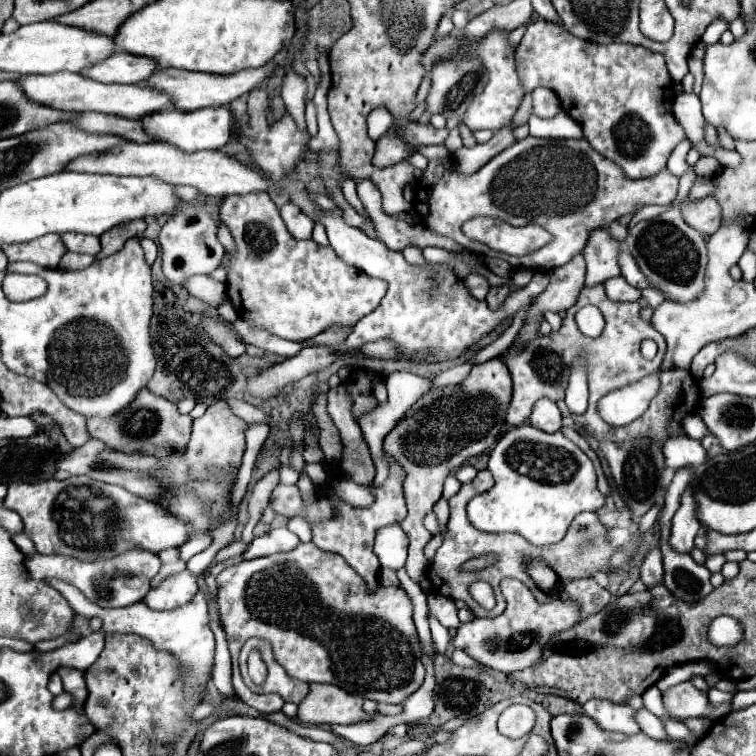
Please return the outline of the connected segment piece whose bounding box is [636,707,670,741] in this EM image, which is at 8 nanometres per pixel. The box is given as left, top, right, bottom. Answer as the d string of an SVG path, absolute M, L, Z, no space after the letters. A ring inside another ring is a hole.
M638 709L636 711L636 719L638 719L638 723L640 723L640 727L642 727L642 731L648 735L648 737L652 737L652 739L662 739L662 741L670 741L670 737L666 735L666 731L664 731L664 723L656 717L656 715L652 715L648 709Z

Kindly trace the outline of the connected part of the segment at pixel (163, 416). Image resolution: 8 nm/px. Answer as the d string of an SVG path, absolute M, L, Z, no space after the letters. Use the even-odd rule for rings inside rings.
M146 387L140 389L134 401L116 415L106 419L86 417L86 431L90 433L90 437L100 439L110 449L116 449L120 453L148 453L156 459L166 459L174 451L184 451L190 441L190 429L190 415L180 415L176 403L150 393Z

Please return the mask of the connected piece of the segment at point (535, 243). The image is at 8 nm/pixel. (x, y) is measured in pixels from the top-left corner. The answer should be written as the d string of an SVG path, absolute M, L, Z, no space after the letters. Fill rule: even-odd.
M474 217L462 225L466 237L508 255L526 255L552 241L552 235L538 225L514 227L496 217Z

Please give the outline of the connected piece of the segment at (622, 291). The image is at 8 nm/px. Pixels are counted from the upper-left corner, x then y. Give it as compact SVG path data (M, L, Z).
M624 277L608 279L608 281L604 283L604 287L606 287L606 295L608 295L612 301L638 301L638 299L640 299L640 289L628 285Z

